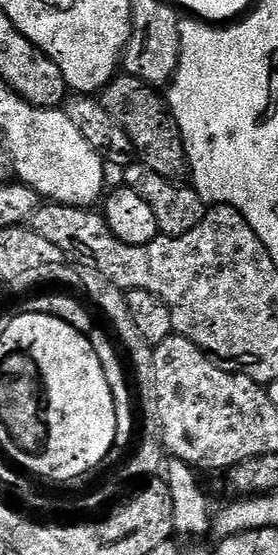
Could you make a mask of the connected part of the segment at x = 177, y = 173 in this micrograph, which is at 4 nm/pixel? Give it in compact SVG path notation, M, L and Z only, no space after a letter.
M116 76L101 92L105 112L131 137L134 153L141 157L142 165L171 181L182 181L189 172L187 153L179 126L171 117L171 111L154 89L140 78Z

